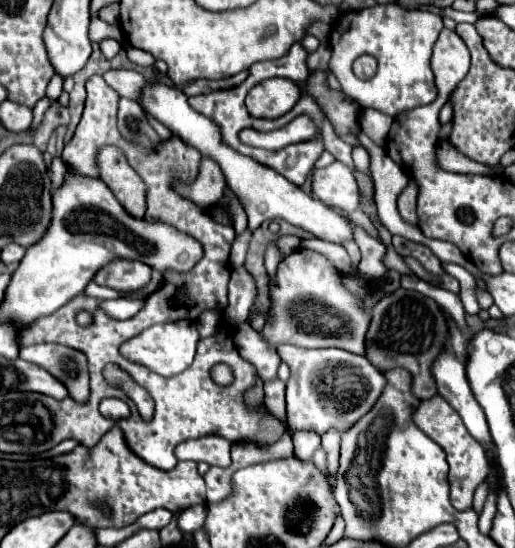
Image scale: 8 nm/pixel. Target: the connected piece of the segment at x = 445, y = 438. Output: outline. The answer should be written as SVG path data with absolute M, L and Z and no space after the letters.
M438 394L432 396L430 400L420 402L418 410L414 412L414 422L418 424L418 428L422 432L426 432L446 452L446 458L450 464L450 500L452 500L452 506L458 510L468 510L472 506L472 494L474 494L476 486L482 484L490 472L484 450L480 448L480 444L476 444L476 440L472 440L472 436L468 434L468 430L462 424L462 418L454 412L454 408Z

